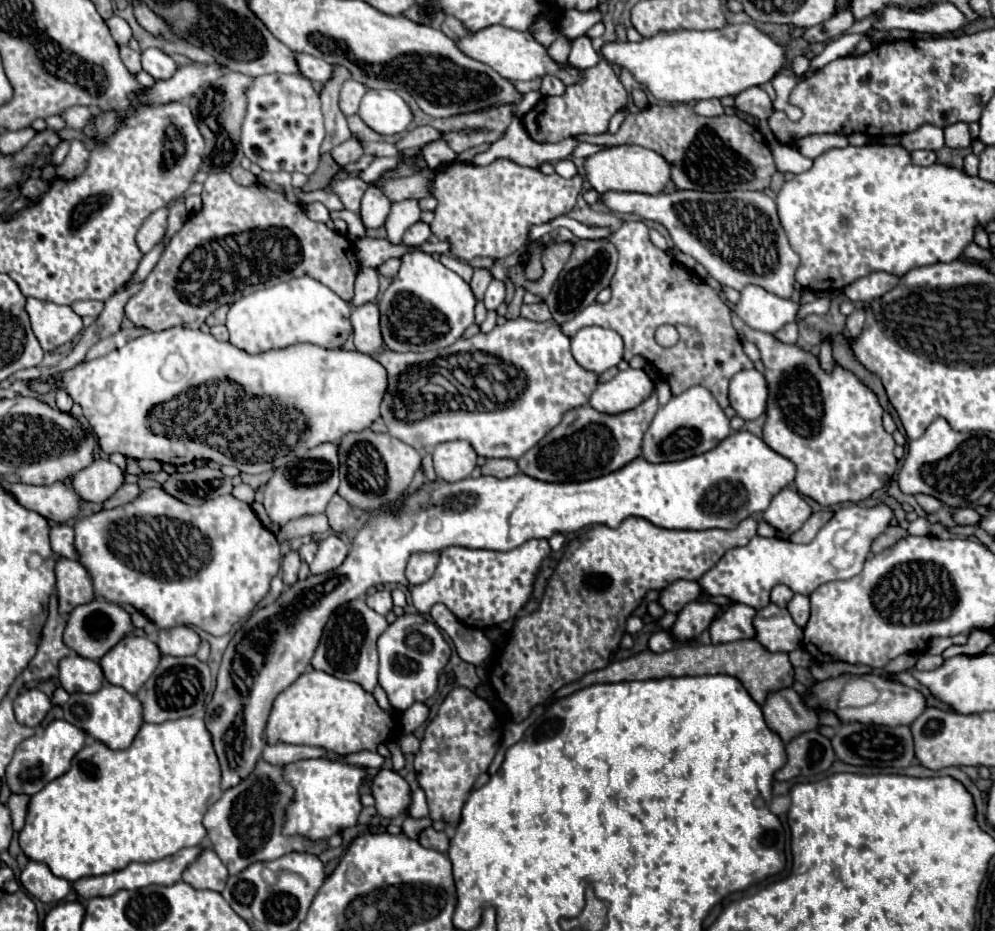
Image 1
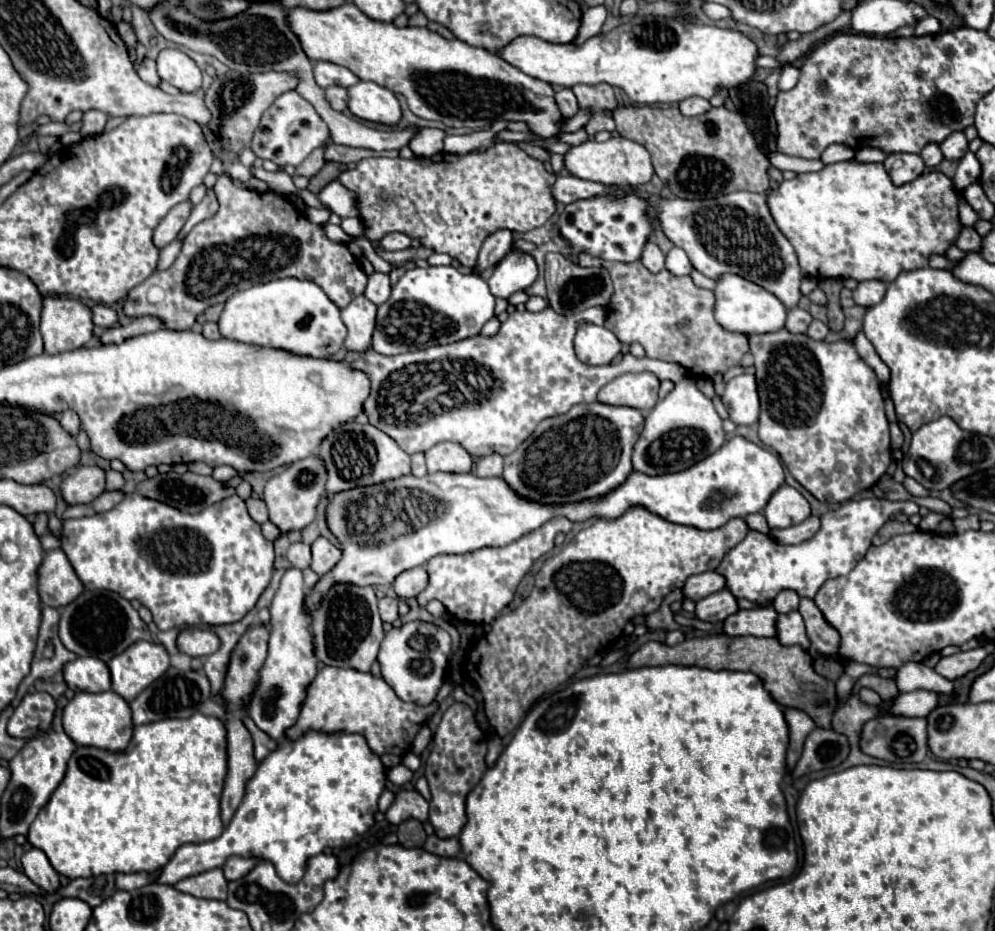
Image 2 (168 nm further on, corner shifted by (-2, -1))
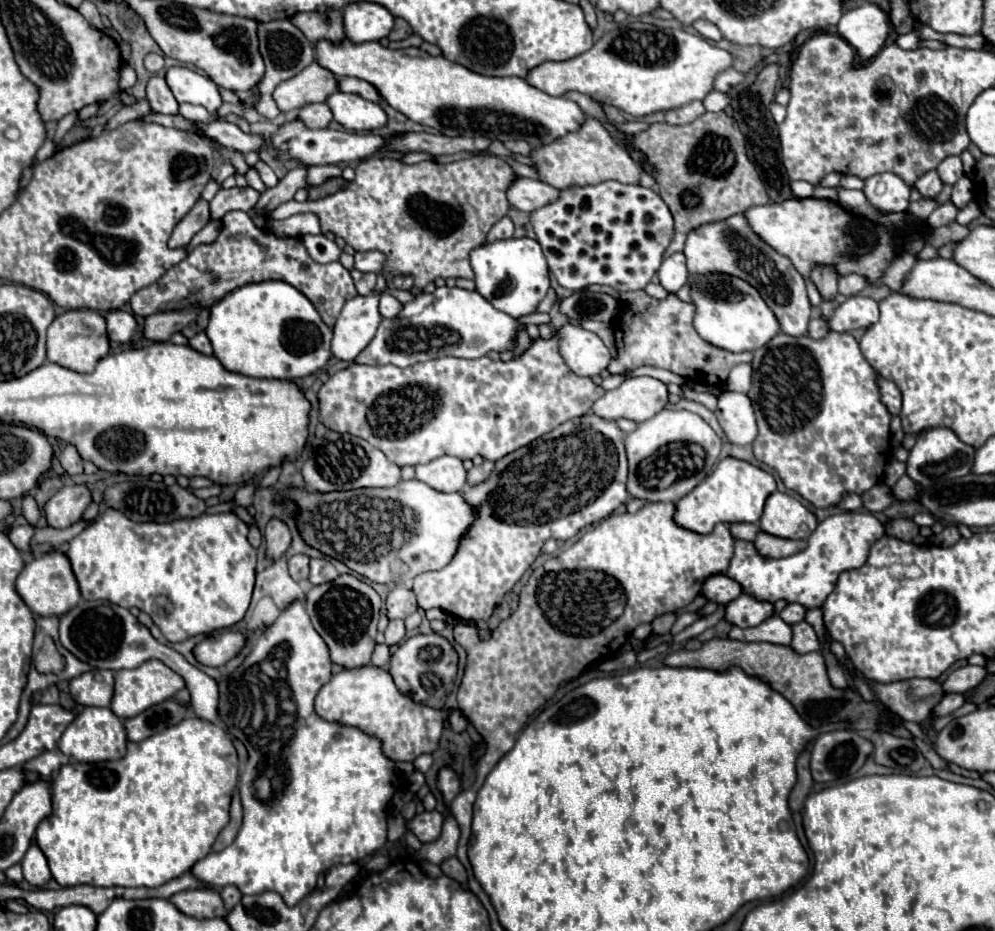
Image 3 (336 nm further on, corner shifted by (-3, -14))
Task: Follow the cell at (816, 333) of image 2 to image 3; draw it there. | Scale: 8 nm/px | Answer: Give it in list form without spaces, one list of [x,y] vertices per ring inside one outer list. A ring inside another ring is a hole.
[[[851,296],[835,310],[835,316],[829,320],[829,330],[849,332],[855,328],[869,328],[877,320],[879,320],[879,304],[873,298]]]

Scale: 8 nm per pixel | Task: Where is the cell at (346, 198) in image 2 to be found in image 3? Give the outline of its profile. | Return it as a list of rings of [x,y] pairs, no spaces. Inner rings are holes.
[[[305,212],[305,214],[295,214],[285,220],[271,220],[267,222],[267,228],[273,228],[273,232],[281,232],[281,236],[305,236],[305,234],[321,234],[321,224],[319,216]]]

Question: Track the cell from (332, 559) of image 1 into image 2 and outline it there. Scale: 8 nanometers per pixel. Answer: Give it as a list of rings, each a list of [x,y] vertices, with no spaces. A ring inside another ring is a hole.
[[[320,537],[312,543],[312,565],[310,567],[318,575],[326,575],[340,561],[340,557],[342,557],[342,551],[334,547],[328,539]]]

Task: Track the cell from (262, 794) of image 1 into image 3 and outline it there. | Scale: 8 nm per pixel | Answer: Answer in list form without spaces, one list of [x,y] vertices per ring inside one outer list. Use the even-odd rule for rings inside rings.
[[[223,886],[223,888],[219,890],[219,894],[221,894],[227,910],[231,910],[231,908],[237,904],[237,900],[241,898],[241,892],[239,892],[237,886]]]

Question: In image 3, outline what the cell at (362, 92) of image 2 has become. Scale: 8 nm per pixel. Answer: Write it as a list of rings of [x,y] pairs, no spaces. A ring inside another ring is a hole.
[[[335,92],[325,100],[335,120],[347,130],[379,130],[387,124],[387,114],[381,104],[365,100],[357,94]]]

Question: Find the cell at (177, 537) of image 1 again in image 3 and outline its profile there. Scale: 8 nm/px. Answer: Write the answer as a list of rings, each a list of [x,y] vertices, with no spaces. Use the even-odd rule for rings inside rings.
[[[107,508],[89,528],[69,542],[67,558],[85,600],[107,600],[123,608],[139,608],[151,616],[169,642],[183,642],[197,634],[237,624],[253,596],[257,550],[247,540],[249,526],[233,512],[205,514],[197,520],[175,522],[133,522],[123,512]]]

